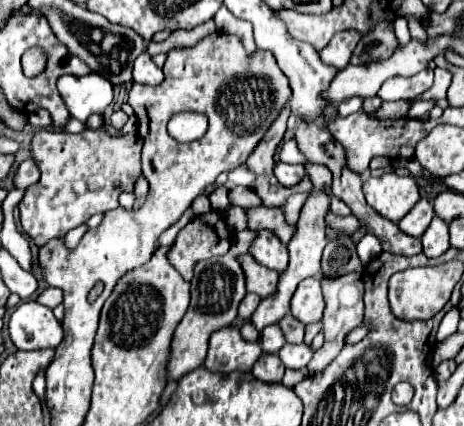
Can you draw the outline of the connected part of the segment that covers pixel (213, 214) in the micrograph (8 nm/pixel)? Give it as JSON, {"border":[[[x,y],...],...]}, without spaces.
{"border":[[[228,205],[226,209],[210,209],[202,215],[196,215],[184,229],[180,229],[174,245],[170,247],[168,251],[168,261],[172,263],[172,267],[182,275],[184,281],[190,281],[192,279],[192,269],[194,269],[194,263],[196,261],[202,261],[202,259],[210,259],[220,243],[222,237],[226,237],[226,245],[230,247],[232,243],[232,233],[228,231],[228,211],[232,209],[232,205]]]}

